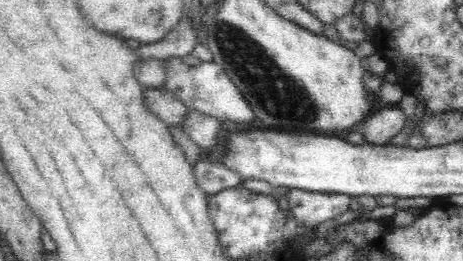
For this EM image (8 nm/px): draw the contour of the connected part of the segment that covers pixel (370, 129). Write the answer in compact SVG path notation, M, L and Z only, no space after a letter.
M400 107L381 108L373 113L367 121L361 123L359 132L365 143L384 146L397 136L405 126L406 115Z

